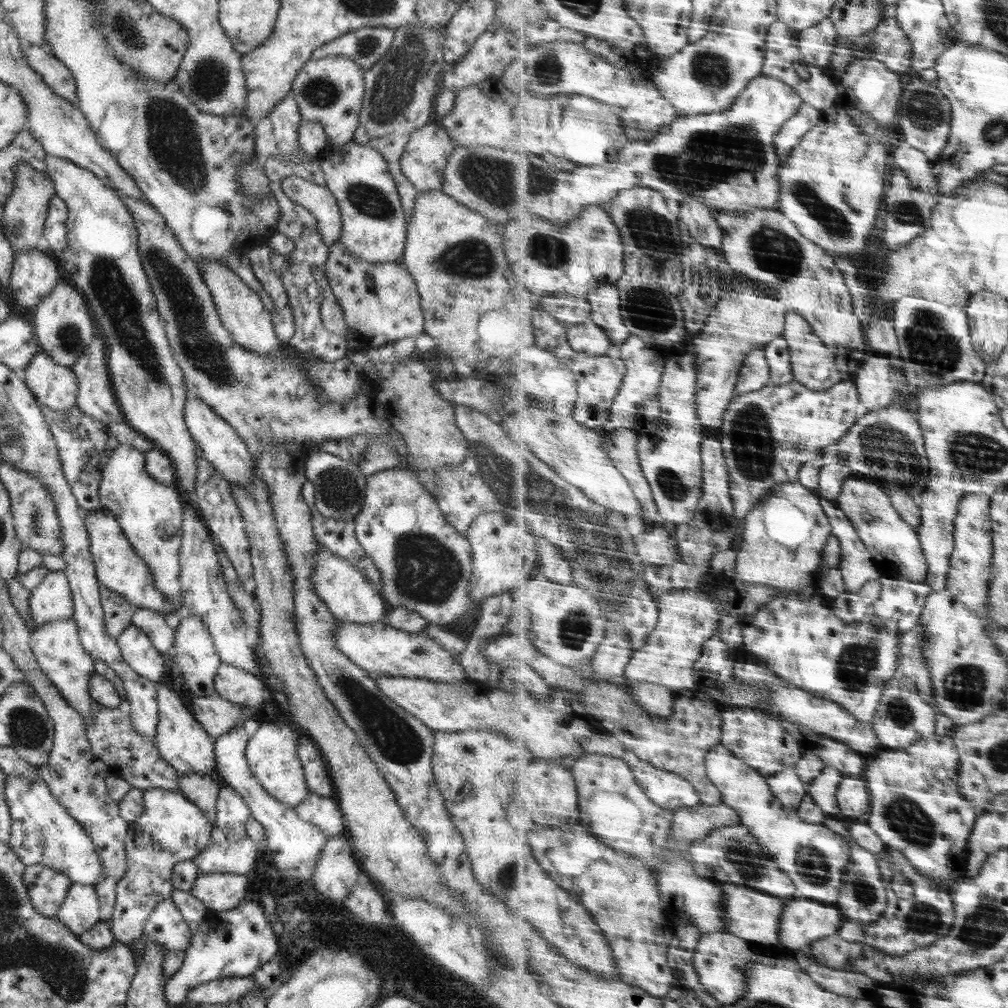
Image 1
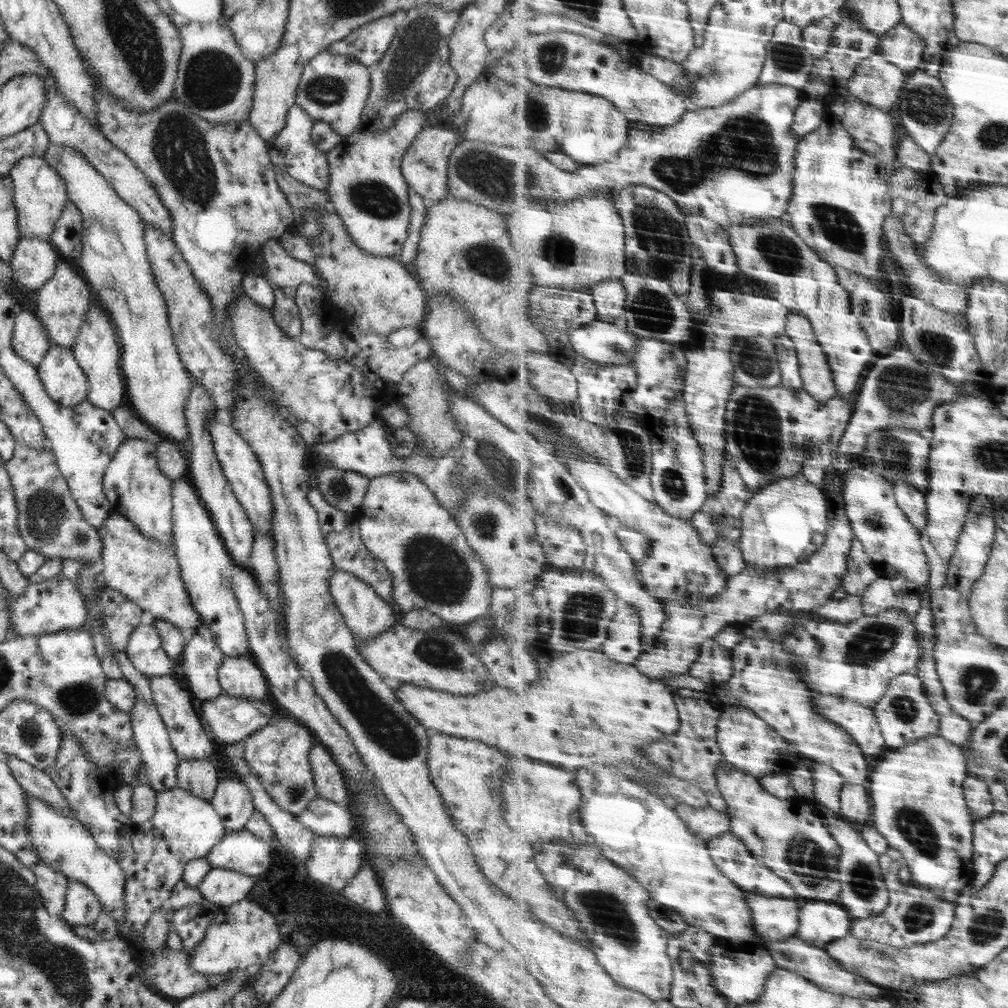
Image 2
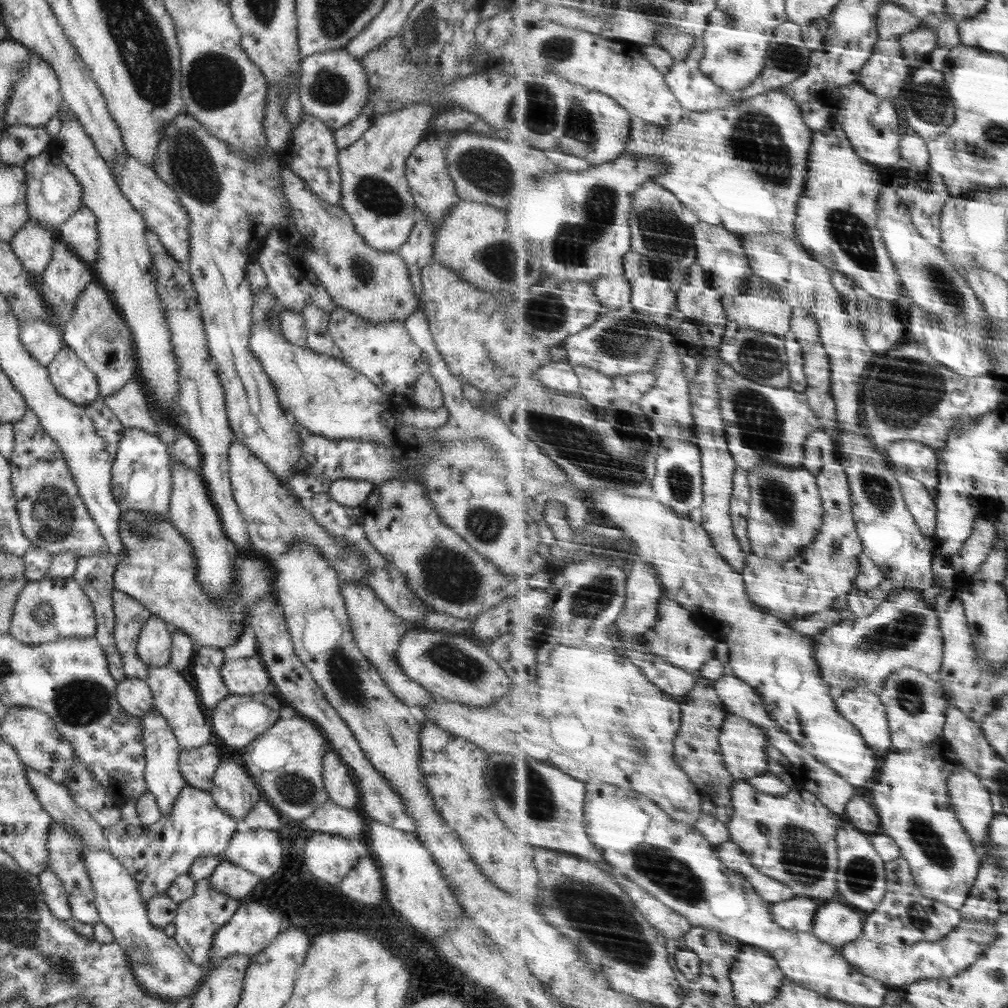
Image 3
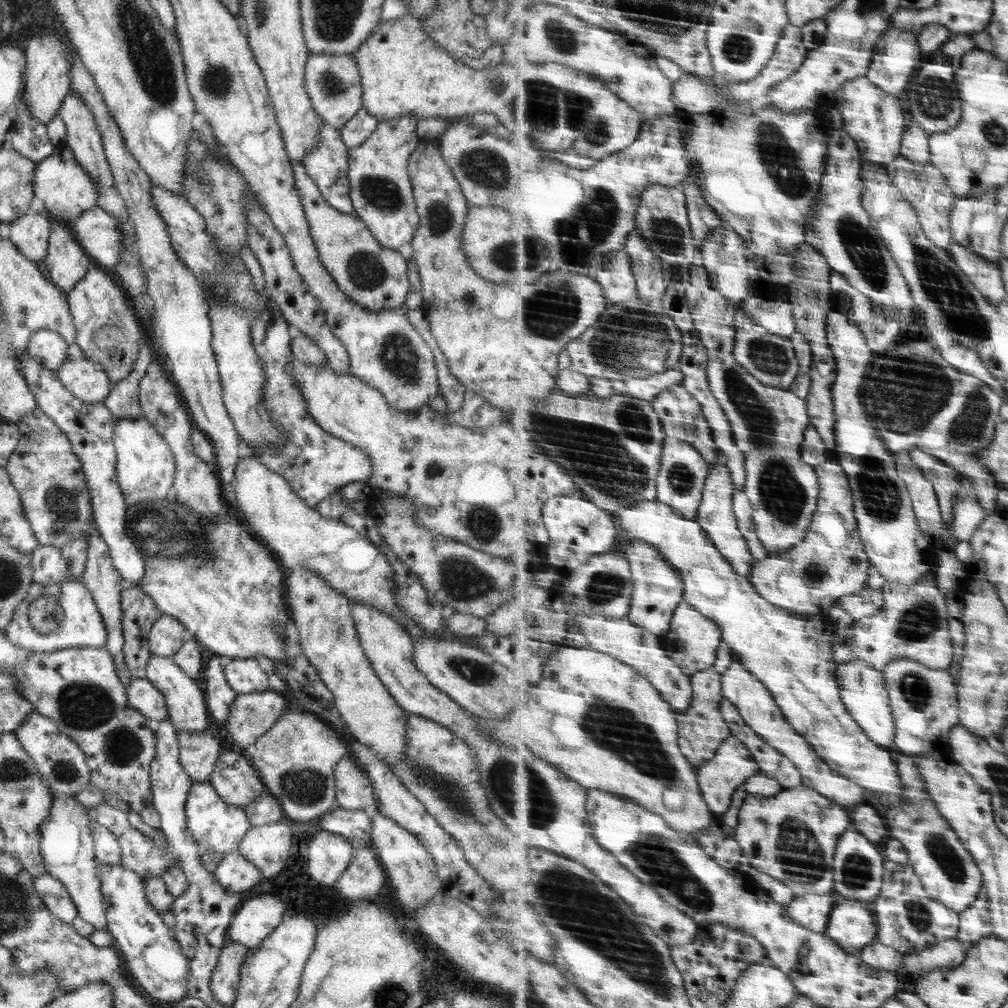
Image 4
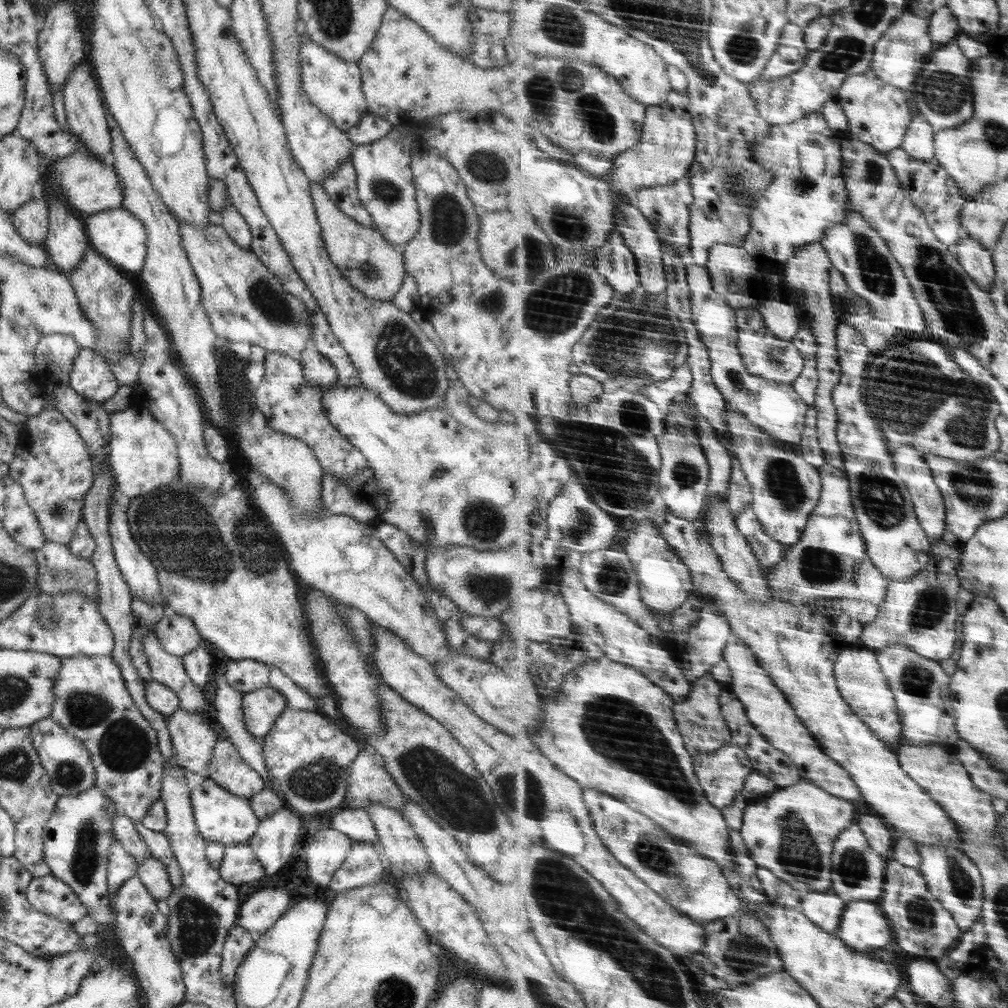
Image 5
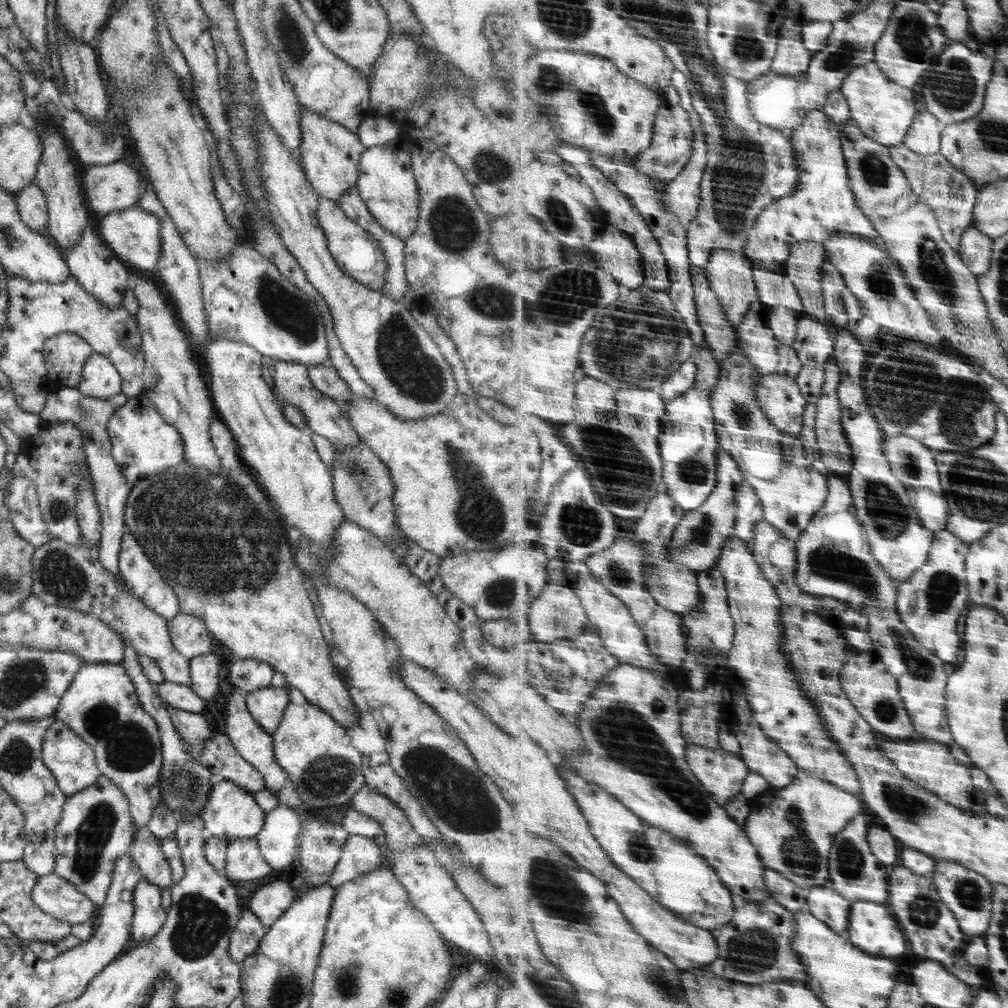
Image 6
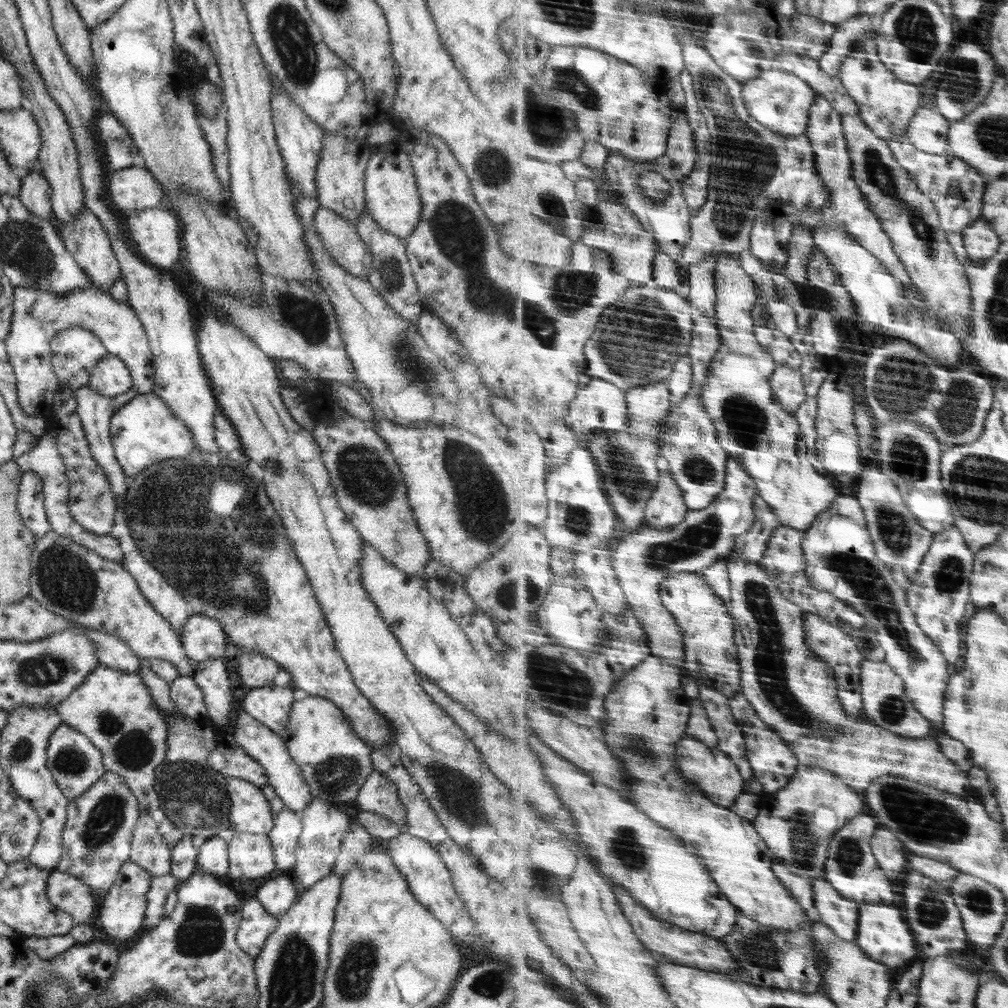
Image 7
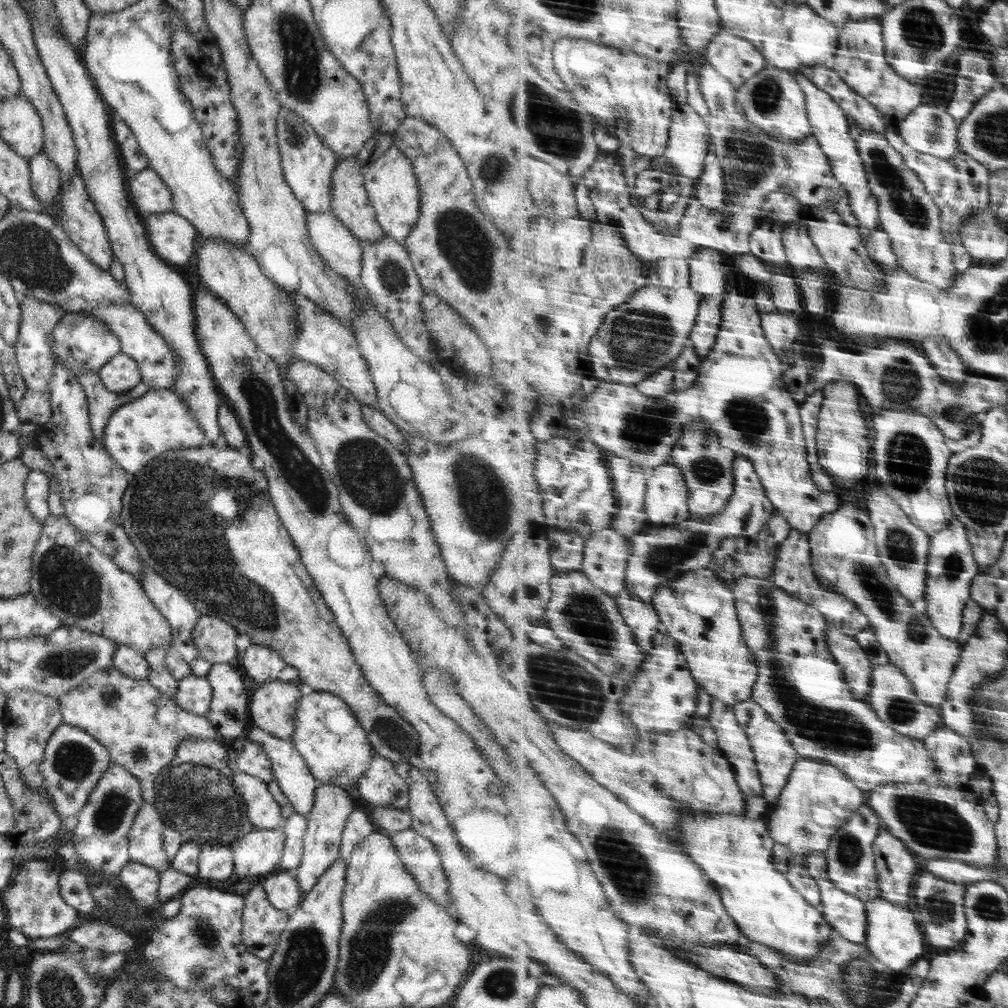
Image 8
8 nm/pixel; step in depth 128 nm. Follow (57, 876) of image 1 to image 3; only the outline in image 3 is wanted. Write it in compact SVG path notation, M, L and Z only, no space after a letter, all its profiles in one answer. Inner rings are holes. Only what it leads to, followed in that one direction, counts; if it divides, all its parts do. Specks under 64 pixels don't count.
M46 869L37 878L42 900L49 912L59 921L66 922L69 920L71 912L67 902L67 894L64 892L61 882L55 877L55 874Z

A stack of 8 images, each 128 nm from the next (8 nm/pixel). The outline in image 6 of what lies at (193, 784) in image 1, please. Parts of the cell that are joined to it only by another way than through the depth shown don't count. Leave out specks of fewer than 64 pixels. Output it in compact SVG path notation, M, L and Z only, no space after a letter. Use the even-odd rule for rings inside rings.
M161 702L162 707L168 712L168 717L173 723L173 728L188 746L188 754L195 761L200 760L204 743L213 735L211 721L206 714L184 712Z

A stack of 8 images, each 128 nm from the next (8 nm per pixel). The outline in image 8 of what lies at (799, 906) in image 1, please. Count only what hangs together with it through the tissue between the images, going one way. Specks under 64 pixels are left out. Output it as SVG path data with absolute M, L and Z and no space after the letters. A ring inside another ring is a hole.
M871 900L867 904L867 915L869 923L867 925L866 945L869 947L871 954L883 964L886 964L893 971L905 970L909 966L915 966L919 962L917 958L925 954L925 929L920 926L917 916L901 908L899 904L893 904L889 900Z

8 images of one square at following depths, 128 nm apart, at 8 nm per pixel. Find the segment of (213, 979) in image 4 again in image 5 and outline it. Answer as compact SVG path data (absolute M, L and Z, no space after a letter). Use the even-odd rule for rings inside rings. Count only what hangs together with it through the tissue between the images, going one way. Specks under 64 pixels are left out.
M234 925L228 931L226 938L222 944L221 962L219 972L221 973L221 980L224 984L232 984L234 974L239 963L243 960L247 951L254 946L256 938L243 928Z

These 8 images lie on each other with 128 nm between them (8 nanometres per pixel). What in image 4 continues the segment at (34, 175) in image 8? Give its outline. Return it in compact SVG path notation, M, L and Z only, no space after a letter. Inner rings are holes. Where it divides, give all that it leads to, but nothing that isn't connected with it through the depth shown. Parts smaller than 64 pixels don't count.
M22 214L5 228L5 237L31 262L40 264L46 255L51 219L45 214Z

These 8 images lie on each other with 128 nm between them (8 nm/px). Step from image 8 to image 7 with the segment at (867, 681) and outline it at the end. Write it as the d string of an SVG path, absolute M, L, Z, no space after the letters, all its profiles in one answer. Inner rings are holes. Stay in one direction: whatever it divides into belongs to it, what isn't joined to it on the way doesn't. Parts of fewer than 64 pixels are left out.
M813 613L804 614L804 631L806 632L806 644L809 644L809 649L815 653L817 660L824 660L835 671L835 678L839 683L838 697L842 702L844 711L851 718L866 719L860 685L861 662L864 660L855 640L842 628Z

